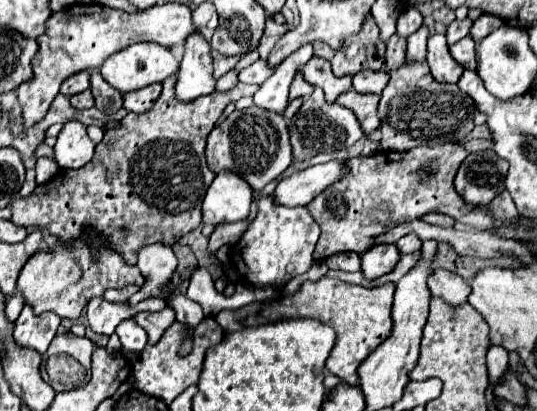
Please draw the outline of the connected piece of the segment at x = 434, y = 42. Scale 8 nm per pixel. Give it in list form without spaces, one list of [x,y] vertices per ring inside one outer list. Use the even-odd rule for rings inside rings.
[[[445,35],[429,37],[429,43],[427,43],[427,63],[431,67],[431,75],[437,81],[457,83],[459,77],[463,75],[463,67],[459,63],[455,63],[455,59],[451,57],[451,53],[447,49]]]

